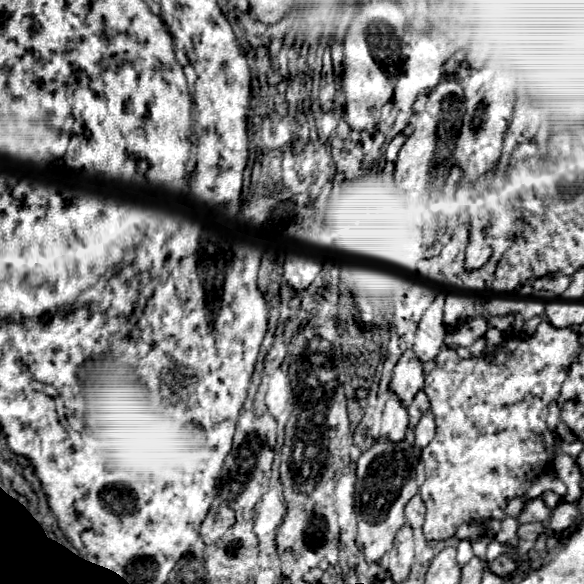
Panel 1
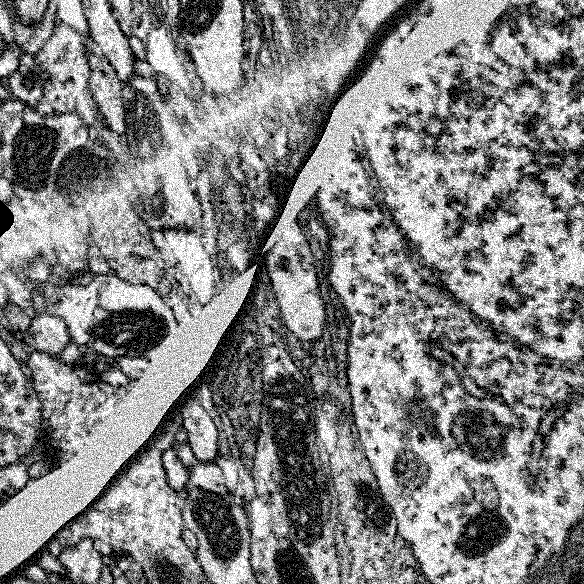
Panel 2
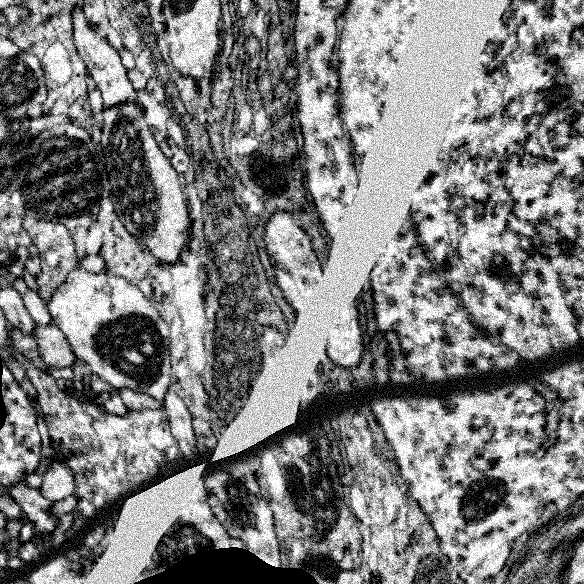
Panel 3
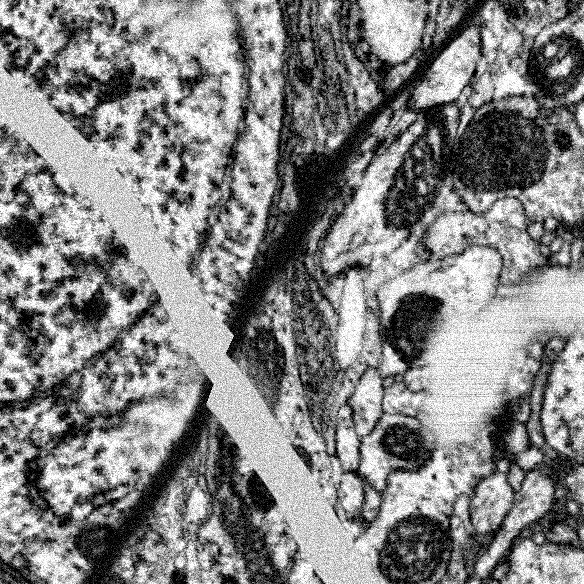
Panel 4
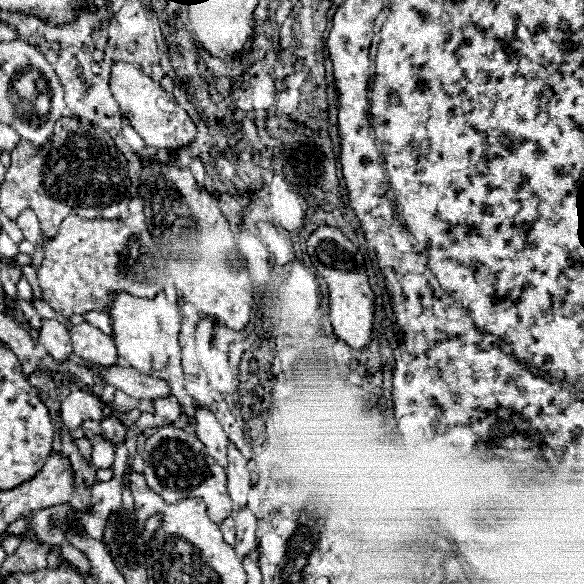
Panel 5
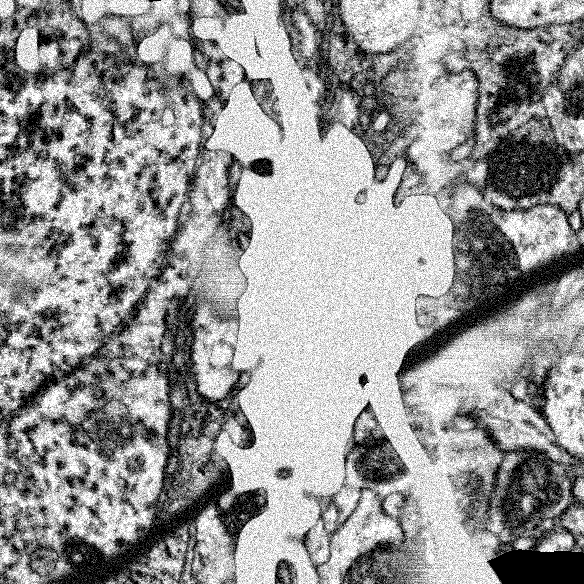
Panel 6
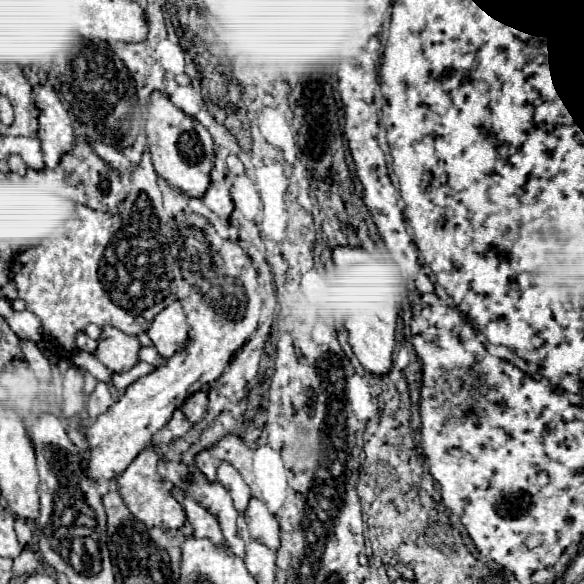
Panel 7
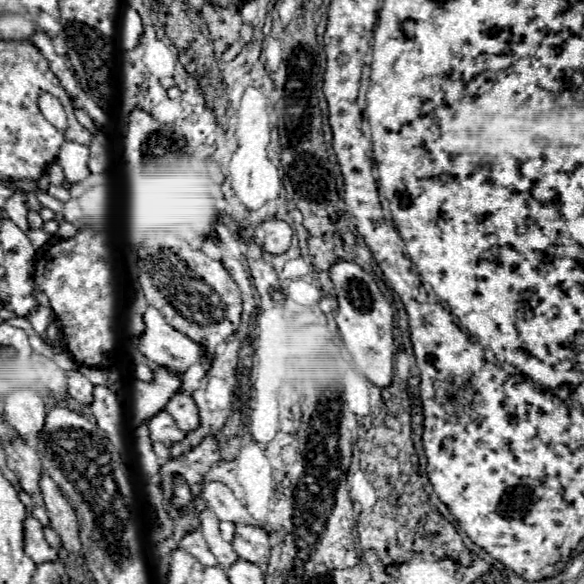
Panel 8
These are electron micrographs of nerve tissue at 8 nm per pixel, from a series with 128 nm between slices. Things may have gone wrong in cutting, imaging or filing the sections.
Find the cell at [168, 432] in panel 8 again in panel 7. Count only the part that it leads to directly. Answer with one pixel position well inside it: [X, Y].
[179, 425]

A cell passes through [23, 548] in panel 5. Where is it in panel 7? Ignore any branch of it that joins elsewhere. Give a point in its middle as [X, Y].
[23, 566]

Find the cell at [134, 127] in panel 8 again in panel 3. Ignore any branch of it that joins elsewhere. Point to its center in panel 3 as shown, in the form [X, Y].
[104, 64]

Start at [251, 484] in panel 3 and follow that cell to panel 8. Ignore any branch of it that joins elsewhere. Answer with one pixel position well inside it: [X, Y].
[249, 581]

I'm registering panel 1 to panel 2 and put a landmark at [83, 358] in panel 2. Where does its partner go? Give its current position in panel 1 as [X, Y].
[512, 339]

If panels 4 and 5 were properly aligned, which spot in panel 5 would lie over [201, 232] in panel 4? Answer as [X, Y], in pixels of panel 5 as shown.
[410, 223]

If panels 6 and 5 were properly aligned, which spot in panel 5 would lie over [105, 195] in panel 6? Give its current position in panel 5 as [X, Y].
[467, 168]

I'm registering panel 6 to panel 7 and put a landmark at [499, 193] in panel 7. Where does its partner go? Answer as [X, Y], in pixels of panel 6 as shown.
[69, 222]

